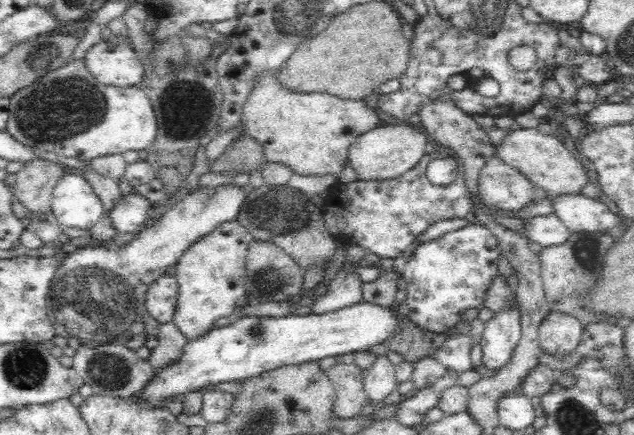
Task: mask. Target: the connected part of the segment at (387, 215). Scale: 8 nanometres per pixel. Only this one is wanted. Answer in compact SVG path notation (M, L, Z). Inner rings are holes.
M434 148L430 154L423 155L413 169L395 179L356 180L346 184L337 181L329 189L329 197L321 207L327 230L337 243L343 243L347 249L351 244L359 244L369 253L395 259L432 223L453 217L470 217L472 198L466 186L464 163L459 161L457 155L453 157L458 162L453 183L436 186L426 176L427 164L443 156L439 149Z

